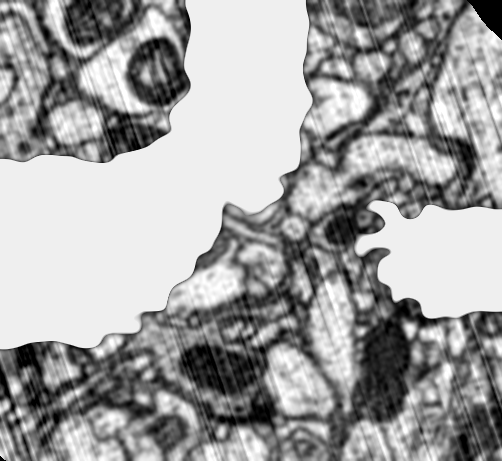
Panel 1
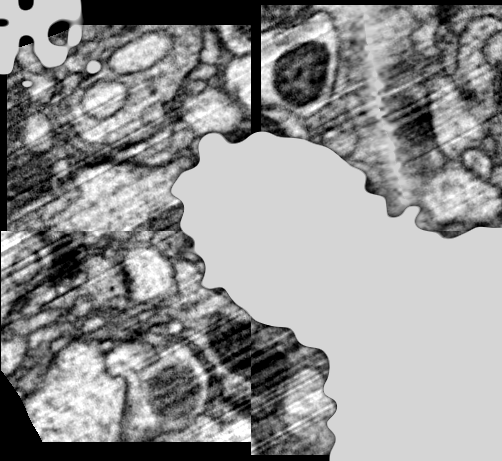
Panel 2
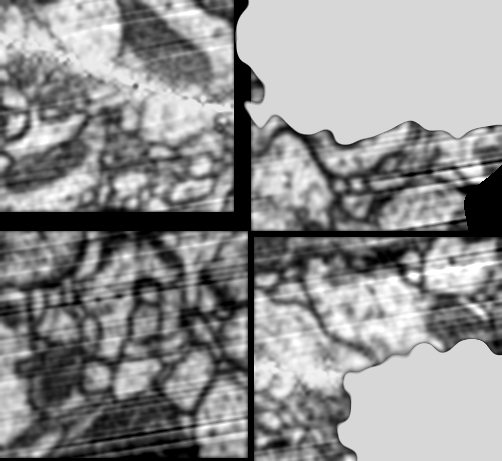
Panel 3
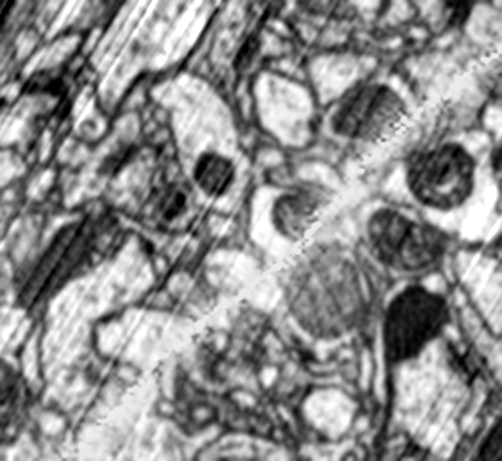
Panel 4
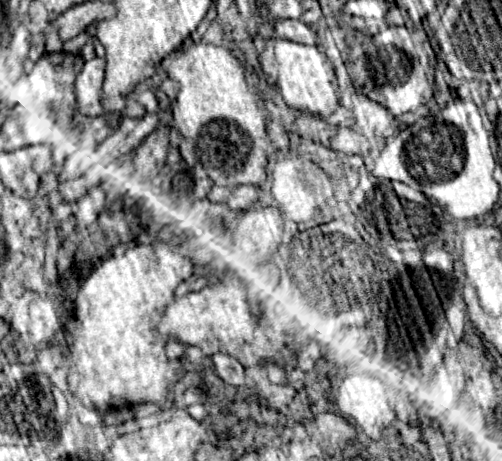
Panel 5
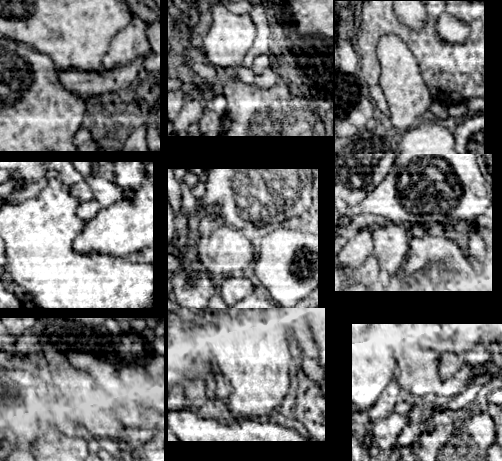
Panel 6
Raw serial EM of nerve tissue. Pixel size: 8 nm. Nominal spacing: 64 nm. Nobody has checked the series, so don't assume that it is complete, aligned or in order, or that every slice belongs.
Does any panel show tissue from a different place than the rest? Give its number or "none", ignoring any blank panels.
3

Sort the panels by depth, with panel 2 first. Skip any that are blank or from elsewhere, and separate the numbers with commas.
2, 1, 4, 6, 5

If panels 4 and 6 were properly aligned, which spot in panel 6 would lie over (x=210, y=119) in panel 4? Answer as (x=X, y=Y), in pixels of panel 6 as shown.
(x=264, y=362)

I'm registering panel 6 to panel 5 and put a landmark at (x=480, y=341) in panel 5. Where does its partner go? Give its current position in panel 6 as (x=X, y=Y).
(x=352, y=20)

